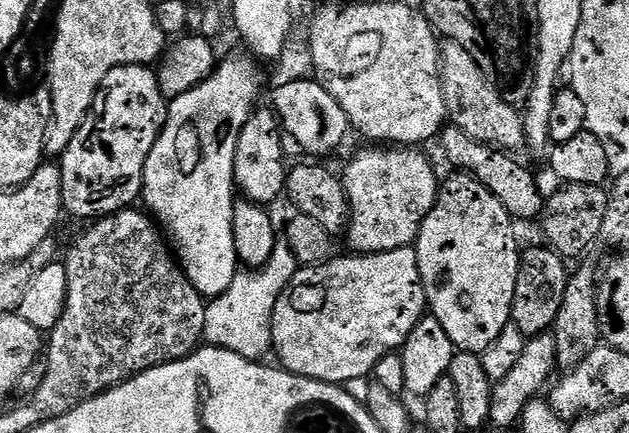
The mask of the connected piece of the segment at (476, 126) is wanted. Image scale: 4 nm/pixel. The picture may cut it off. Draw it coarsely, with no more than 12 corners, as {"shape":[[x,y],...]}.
{"shape":[[440,45],[451,127],[502,152],[525,147],[523,113],[473,55]]}

